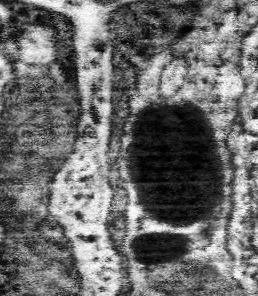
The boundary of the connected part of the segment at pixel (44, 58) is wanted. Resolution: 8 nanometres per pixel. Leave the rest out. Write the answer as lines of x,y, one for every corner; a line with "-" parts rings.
24,25
22,29
18,27
18,31
22,31
20,39
18,39
18,55
20,61
24,65
34,65
34,67
42,67
42,65
50,65
56,59
56,33
48,27
42,25

